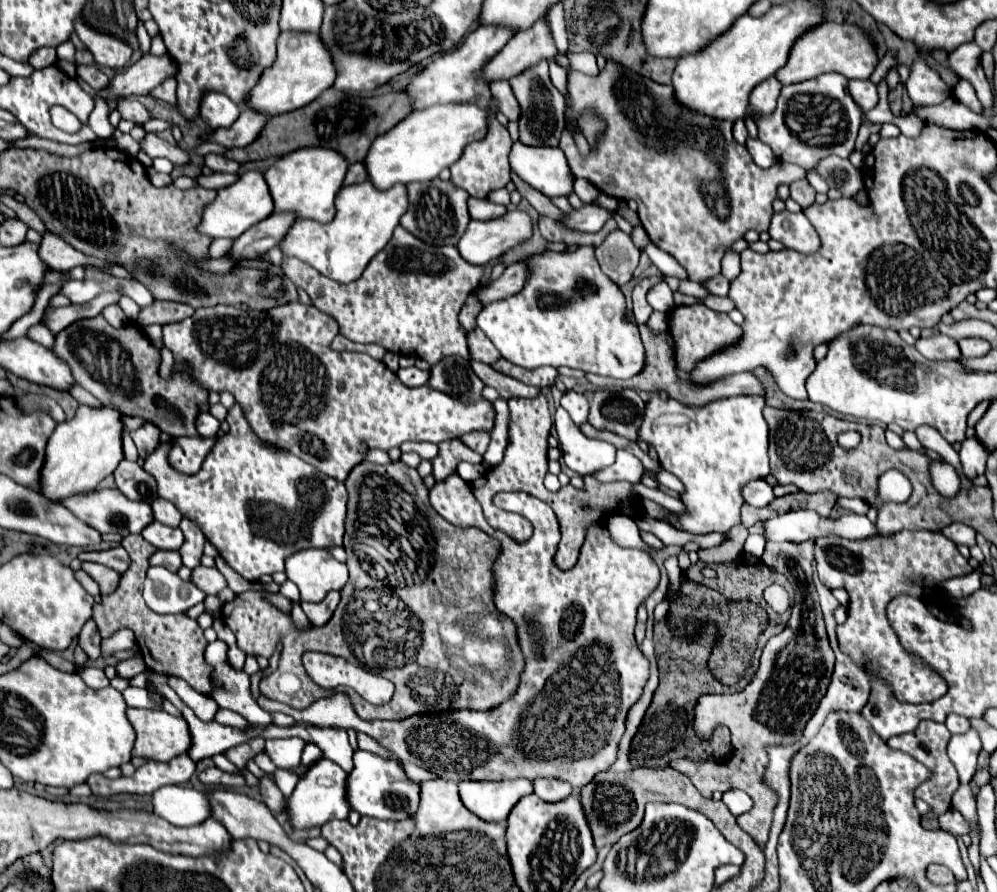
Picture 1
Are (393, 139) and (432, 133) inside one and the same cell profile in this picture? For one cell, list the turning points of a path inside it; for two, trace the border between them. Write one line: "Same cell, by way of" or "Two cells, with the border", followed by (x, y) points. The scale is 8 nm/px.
Same cell, by way of (412, 140)

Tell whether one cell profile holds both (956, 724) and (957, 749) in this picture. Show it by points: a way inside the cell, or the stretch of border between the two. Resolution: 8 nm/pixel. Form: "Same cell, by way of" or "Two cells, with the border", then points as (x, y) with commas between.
Two cells, with the border (951, 735), (965, 734), (966, 732), (968, 732), (968, 730), (970, 730), (971, 727)

